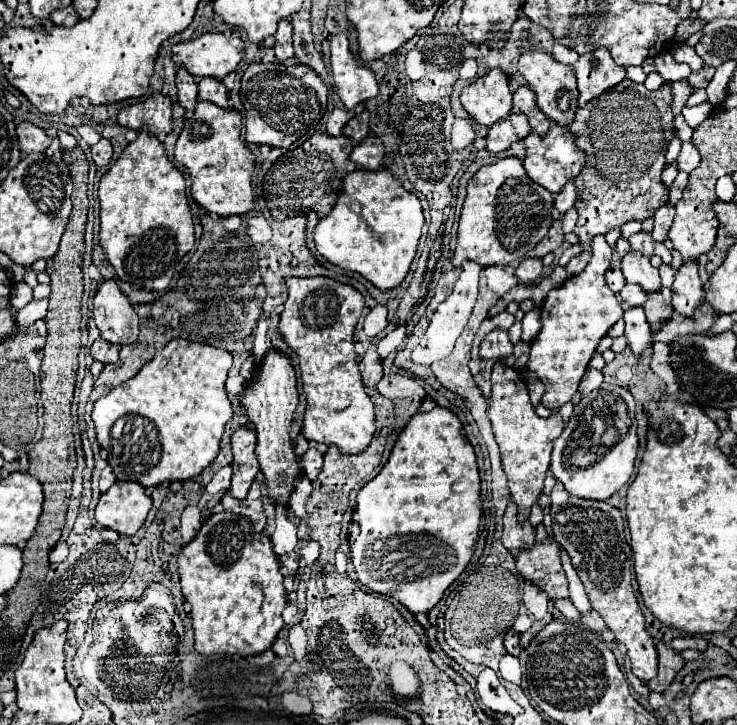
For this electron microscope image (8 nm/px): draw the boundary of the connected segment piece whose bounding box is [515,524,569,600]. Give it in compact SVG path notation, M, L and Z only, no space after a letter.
M543 524L535 528L535 548L519 552L515 564L521 576L539 586L549 600L569 598L567 576L561 566L561 546L547 534Z

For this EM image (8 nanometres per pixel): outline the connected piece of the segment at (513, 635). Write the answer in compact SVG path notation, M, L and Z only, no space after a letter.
M509 630L509 632L505 634L505 650L507 650L509 654L513 654L513 656L519 656L521 646L519 646L519 634L517 634L515 630Z

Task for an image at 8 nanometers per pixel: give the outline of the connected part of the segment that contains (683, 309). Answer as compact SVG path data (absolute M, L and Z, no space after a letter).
M683 262L679 272L675 274L675 282L671 286L673 292L673 310L681 316L693 316L695 310L703 304L703 286L697 274L697 262Z

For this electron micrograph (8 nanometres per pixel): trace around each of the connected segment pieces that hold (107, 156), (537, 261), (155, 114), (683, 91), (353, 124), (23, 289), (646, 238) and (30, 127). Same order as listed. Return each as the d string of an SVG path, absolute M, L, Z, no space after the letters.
M101 138L95 146L91 146L91 152L93 152L93 162L97 166L105 166L111 160L111 154L113 154L111 142L105 140L105 138Z
M525 258L525 260L517 266L515 276L519 278L521 284L531 284L531 282L535 282L535 280L541 276L541 272L543 272L543 262L541 262L541 258Z
M155 92L139 104L131 104L131 106L121 108L117 120L121 126L131 128L131 130L141 130L145 126L145 128L149 128L149 132L153 136L157 136L161 132L169 134L173 130L171 98Z
M681 80L681 82L673 84L673 102L671 102L671 108L673 108L675 114L679 114L685 108L685 102L689 100L689 96L691 96L691 84L689 84L689 80Z
M363 110L361 114L353 116L347 126L343 128L343 136L349 136L355 142L361 142L369 134L369 112Z
M15 282L13 285L13 293L11 295L11 306L15 306L17 310L23 308L25 304L29 304L33 300L33 292L31 286L25 282Z
M641 230L639 234L631 236L631 238L629 238L629 244L631 244L631 248L633 248L635 252L641 252L641 254L647 256L647 258L653 256L653 238L651 238L647 232Z
M21 122L17 126L17 138L19 138L19 148L25 154L31 152L45 152L51 144L51 138L45 134L43 128L37 128L31 122Z

